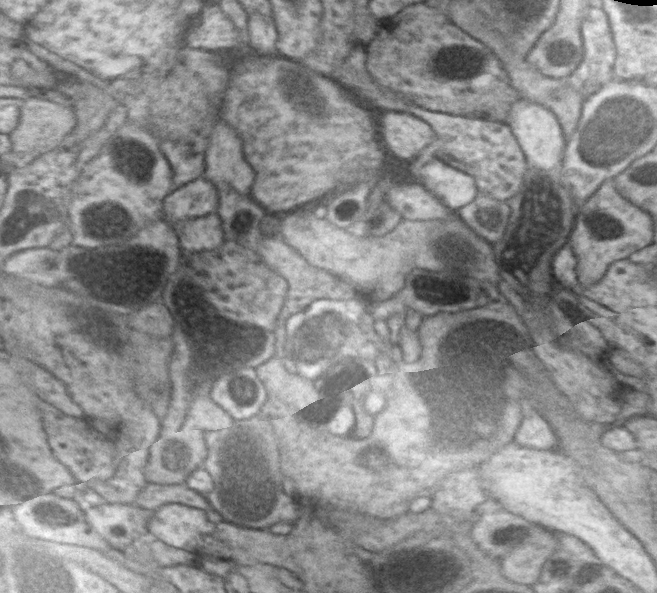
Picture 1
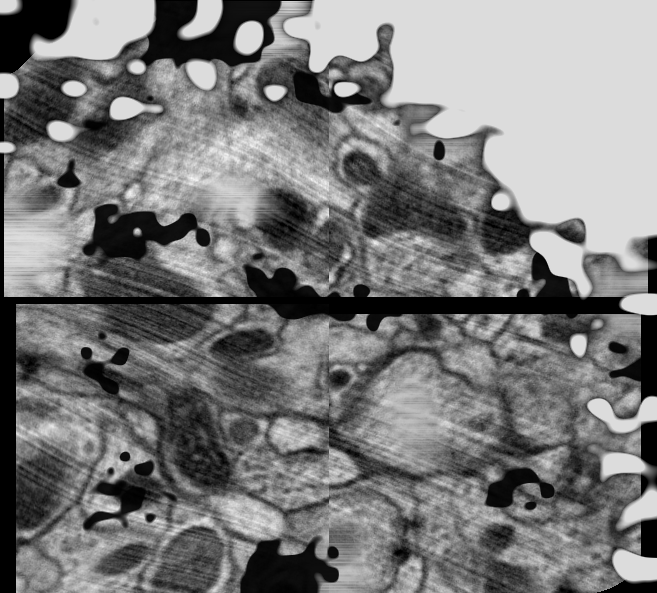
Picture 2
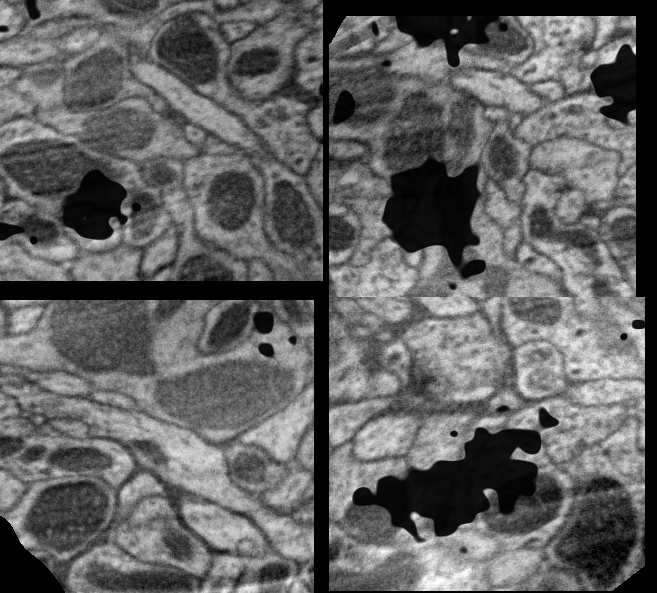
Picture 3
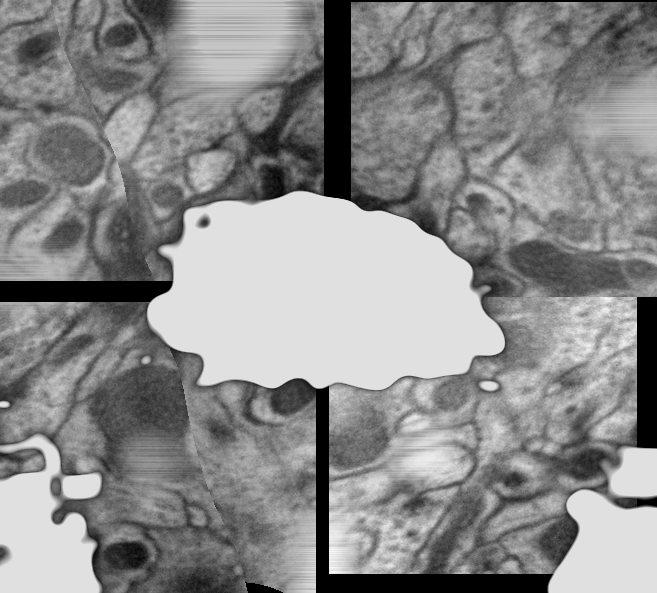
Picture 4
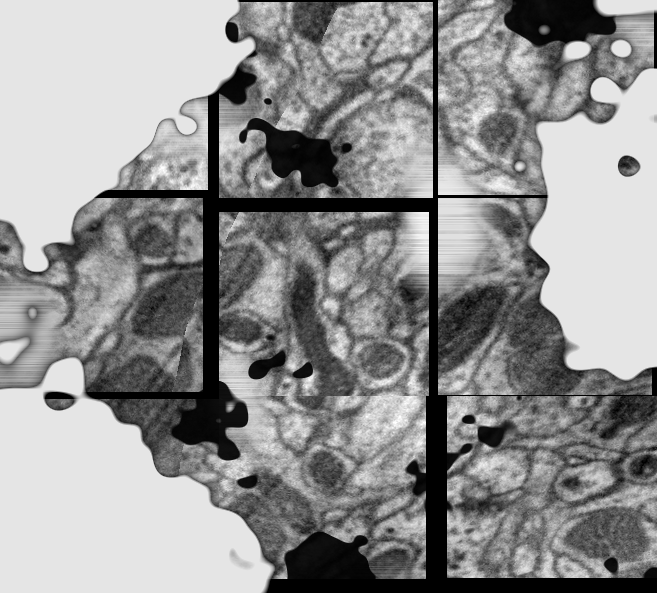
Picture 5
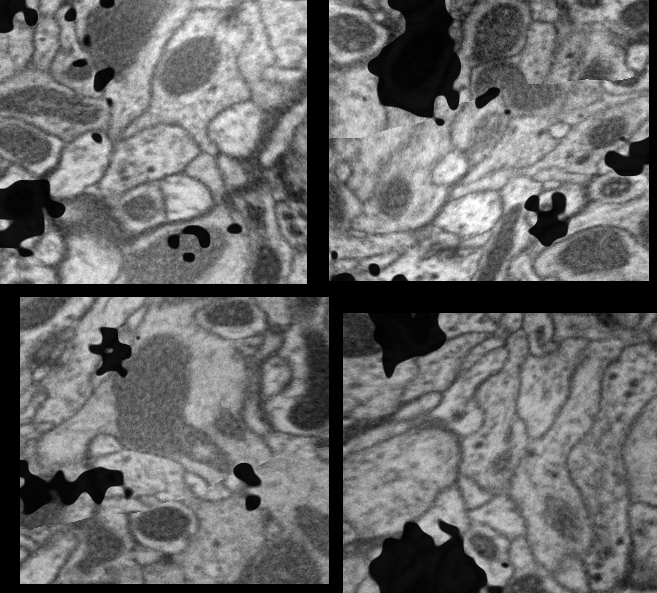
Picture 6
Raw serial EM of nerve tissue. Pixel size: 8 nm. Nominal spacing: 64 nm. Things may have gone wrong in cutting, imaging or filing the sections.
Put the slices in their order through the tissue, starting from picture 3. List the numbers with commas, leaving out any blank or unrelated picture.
3, 5, 6, 4, 2, 1

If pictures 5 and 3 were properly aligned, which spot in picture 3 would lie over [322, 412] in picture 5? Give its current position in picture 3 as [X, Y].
[538, 210]

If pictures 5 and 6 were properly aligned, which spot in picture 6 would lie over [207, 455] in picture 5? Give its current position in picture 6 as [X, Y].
[184, 473]

